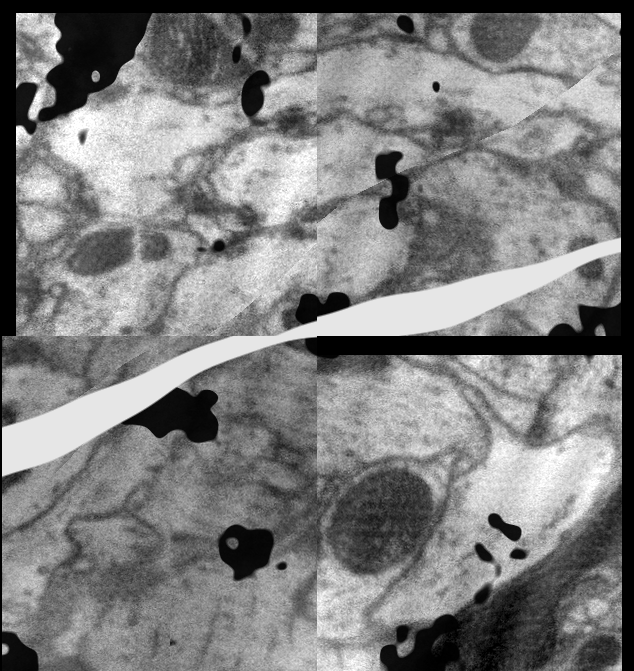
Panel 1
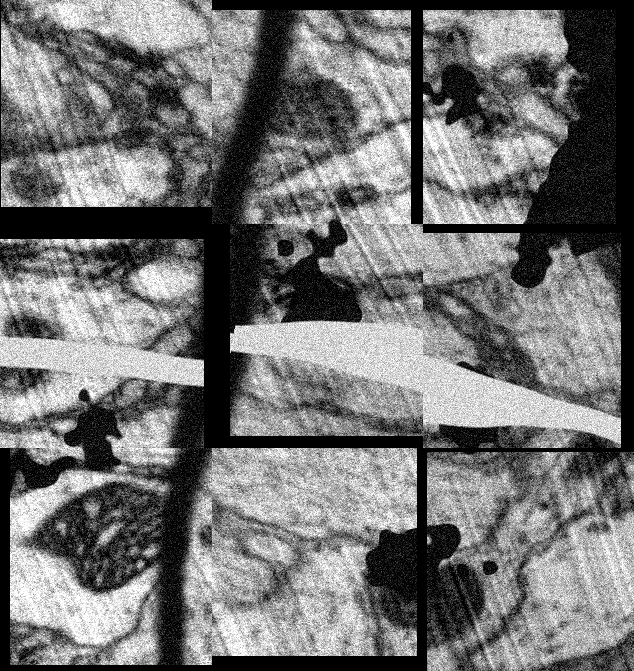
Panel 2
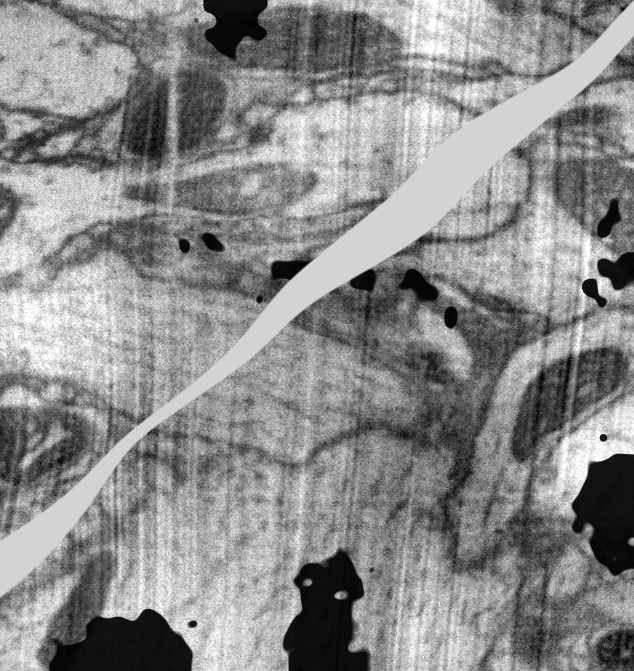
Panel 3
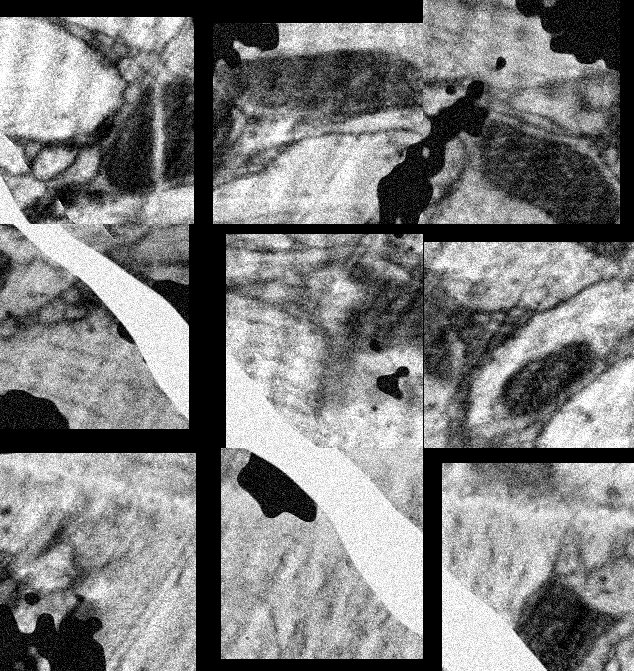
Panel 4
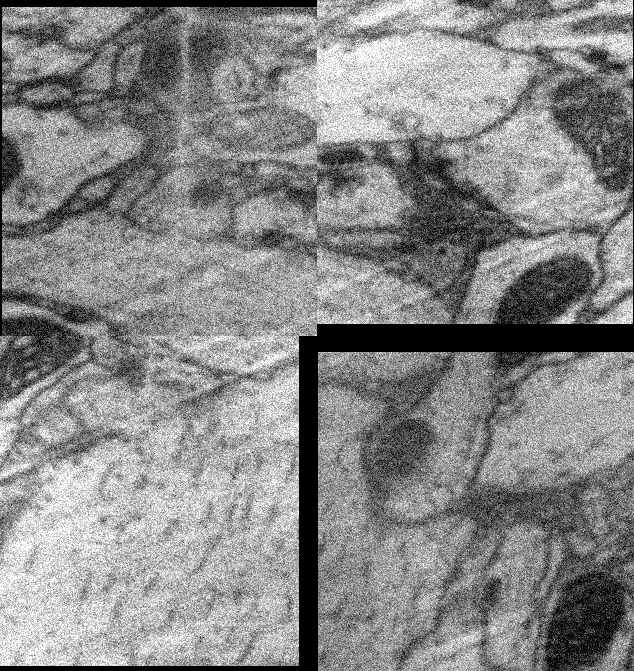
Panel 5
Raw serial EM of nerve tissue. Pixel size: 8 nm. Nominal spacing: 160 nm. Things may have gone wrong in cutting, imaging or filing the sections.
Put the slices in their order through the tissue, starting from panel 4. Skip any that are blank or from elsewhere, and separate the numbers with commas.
4, 3, 5, 2, 1

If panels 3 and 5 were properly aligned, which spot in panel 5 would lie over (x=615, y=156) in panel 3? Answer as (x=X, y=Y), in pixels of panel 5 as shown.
(x=597, y=66)

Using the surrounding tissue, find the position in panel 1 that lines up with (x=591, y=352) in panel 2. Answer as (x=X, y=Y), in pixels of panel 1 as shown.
(x=531, y=257)

